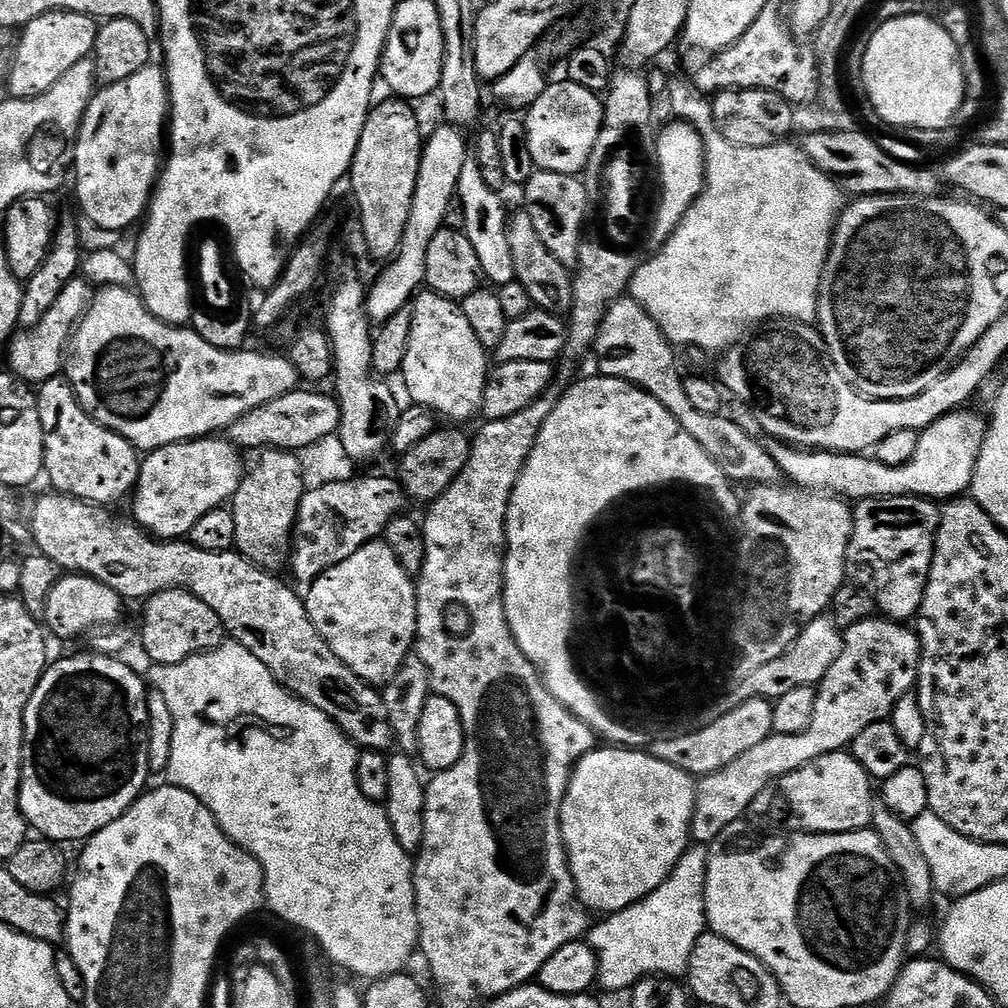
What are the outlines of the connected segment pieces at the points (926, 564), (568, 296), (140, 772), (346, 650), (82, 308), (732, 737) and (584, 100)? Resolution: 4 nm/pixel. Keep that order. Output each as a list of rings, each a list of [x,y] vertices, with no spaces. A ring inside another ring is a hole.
[[[891,496],[877,500],[862,500],[855,505],[852,536],[848,539],[847,575],[855,587],[872,597],[875,607],[885,617],[897,622],[908,622],[919,613],[926,594],[928,575],[936,550],[936,531],[940,528],[942,508],[926,496]]]
[[[527,210],[512,212],[508,217],[508,233],[506,242],[510,242],[510,254],[514,258],[516,279],[522,286],[526,286],[532,298],[532,303],[541,312],[555,312],[568,314],[572,311],[574,302],[573,273],[558,258],[546,248],[546,242],[538,236],[534,228],[534,218]]]
[[[87,650],[81,656],[68,656],[65,660],[49,663],[48,667],[44,669],[42,678],[38,682],[38,686],[34,690],[34,694],[30,698],[30,702],[24,707],[24,753],[22,754],[22,770],[20,771],[20,809],[24,815],[25,820],[28,822],[29,829],[35,830],[36,828],[41,837],[53,842],[65,842],[64,840],[77,840],[77,842],[83,842],[92,836],[98,830],[102,830],[106,826],[110,826],[110,822],[114,822],[118,819],[124,811],[133,804],[133,802],[141,796],[145,791],[148,776],[150,777],[150,769],[148,766],[148,694],[149,689],[146,687],[146,680],[143,675],[140,676],[131,668],[128,664],[123,664],[123,659],[115,656],[106,656],[103,654],[97,654],[95,651]]]
[[[383,542],[364,544],[346,562],[338,562],[307,585],[303,597],[310,622],[322,638],[367,684],[383,686],[416,643],[416,584]]]
[[[83,278],[66,282],[62,294],[58,294],[58,300],[50,306],[50,310],[46,310],[46,318],[42,318],[42,322],[38,322],[33,328],[25,328],[13,335],[6,348],[8,360],[12,363],[11,371],[25,384],[39,386],[50,378],[61,375],[72,333],[88,311],[93,295],[93,285]]]
[[[750,698],[742,702],[742,706],[730,710],[730,714],[709,719],[697,732],[654,741],[650,745],[650,754],[662,762],[670,762],[670,766],[678,766],[678,770],[693,778],[714,774],[722,770],[722,766],[730,766],[734,758],[742,758],[742,754],[746,754],[746,750],[753,746],[758,746],[758,742],[766,742],[766,738],[773,735],[772,705],[773,701],[770,700]]]
[[[567,78],[561,80],[561,84],[549,83],[545,92],[527,109],[530,154],[537,169],[574,176],[589,167],[591,152],[604,122],[604,104],[601,97],[586,90],[586,86],[578,86]]]

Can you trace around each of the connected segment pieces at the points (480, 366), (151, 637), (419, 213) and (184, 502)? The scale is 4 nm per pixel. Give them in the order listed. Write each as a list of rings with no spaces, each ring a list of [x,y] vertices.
[[[424,290],[419,293],[411,301],[410,311],[412,313],[412,325],[410,326],[410,342],[406,346],[406,358],[404,359],[404,367],[402,369],[402,377],[404,376],[404,384],[408,387],[408,400],[413,404],[420,404],[424,408],[429,408],[437,417],[443,418],[448,422],[460,422],[456,420],[468,420],[472,415],[479,413],[484,406],[484,387],[488,381],[490,371],[490,363],[488,364],[489,353],[484,347],[484,343],[478,338],[478,334],[474,334],[474,329],[470,326],[470,322],[466,322],[463,310],[460,309],[459,303],[453,302],[440,296],[437,292]]]
[[[170,588],[155,592],[148,597],[144,608],[144,625],[138,632],[138,644],[144,647],[152,664],[177,664],[186,658],[198,655],[199,652],[209,652],[225,643],[226,633],[224,623],[192,592],[185,588]]]
[[[443,126],[431,137],[427,137],[424,150],[420,153],[418,186],[414,186],[414,202],[410,206],[410,216],[406,230],[402,234],[400,248],[395,256],[383,265],[380,277],[366,292],[366,311],[369,321],[389,320],[398,310],[408,308],[410,301],[421,291],[426,274],[426,250],[434,234],[445,227],[448,211],[457,199],[456,187],[462,174],[462,166],[470,158],[470,144],[464,141],[459,127]]]
[[[215,435],[203,437],[198,440],[174,443],[170,446],[156,448],[147,453],[140,464],[139,478],[132,494],[134,498],[135,523],[151,533],[157,539],[183,539],[187,537],[202,514],[210,514],[210,510],[225,507],[238,490],[240,479],[243,478],[246,468],[240,465],[241,449],[237,448],[231,440]]]

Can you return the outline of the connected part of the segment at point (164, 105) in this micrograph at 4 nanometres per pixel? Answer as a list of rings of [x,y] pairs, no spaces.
[[[149,66],[138,70],[138,74],[130,74],[130,78],[122,78],[122,82],[103,85],[93,95],[74,141],[76,200],[90,223],[108,232],[120,232],[145,215],[166,156],[166,129],[169,124],[168,77],[163,67]]]

